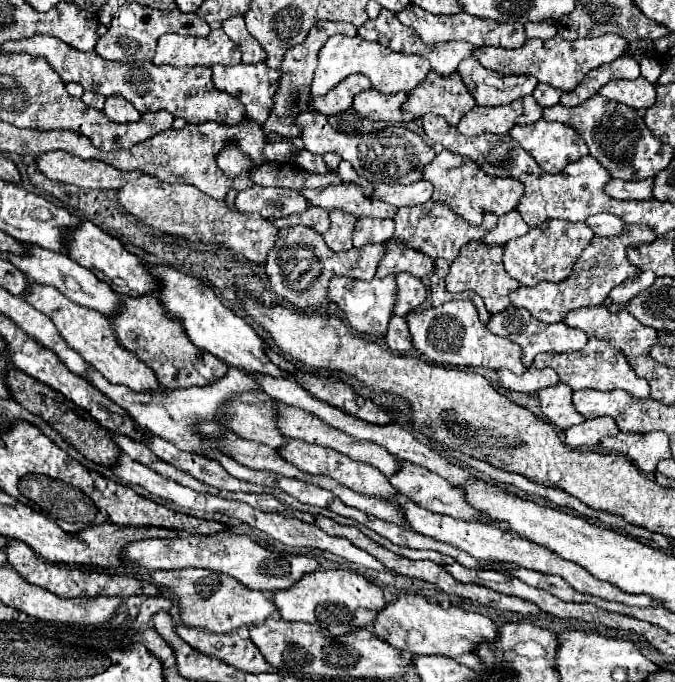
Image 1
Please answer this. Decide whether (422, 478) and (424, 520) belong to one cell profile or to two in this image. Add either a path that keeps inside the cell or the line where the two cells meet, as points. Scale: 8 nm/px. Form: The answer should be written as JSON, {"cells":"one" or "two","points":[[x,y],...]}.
{"cells":"two","points":[[399,494],[405,495],[409,501],[415,502],[415,505],[433,513],[462,518],[463,521],[480,521],[489,525],[497,525]]}

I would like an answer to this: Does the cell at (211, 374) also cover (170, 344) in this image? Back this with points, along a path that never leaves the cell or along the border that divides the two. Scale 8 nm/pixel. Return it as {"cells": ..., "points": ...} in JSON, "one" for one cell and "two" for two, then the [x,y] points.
{"cells":"one","points":[[190,357]]}

